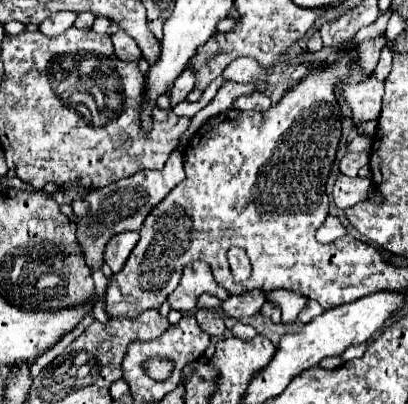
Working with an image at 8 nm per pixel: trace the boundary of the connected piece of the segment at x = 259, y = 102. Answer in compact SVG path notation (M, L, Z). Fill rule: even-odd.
M256 92L256 94L250 94L250 96L240 96L240 98L236 98L236 102L234 102L234 108L236 108L236 110L266 112L266 110L270 110L270 106L272 106L270 98L268 98L266 94L262 94L262 92Z

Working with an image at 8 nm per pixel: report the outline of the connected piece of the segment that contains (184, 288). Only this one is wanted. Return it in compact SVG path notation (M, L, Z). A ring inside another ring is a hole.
M192 262L184 268L180 286L168 296L170 308L180 310L180 312L190 312L196 308L196 300L200 294L214 294L220 300L228 298L228 290L220 288L220 284L214 280L210 266L206 262Z

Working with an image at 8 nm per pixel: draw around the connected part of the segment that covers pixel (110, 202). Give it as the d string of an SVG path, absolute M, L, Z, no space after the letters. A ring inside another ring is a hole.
M174 150L166 162L166 166L162 170L150 172L138 172L130 178L118 180L102 190L94 190L90 194L84 196L84 202L88 202L88 212L84 216L78 218L76 226L76 240L80 242L82 254L88 262L88 266L92 270L100 270L104 264L104 248L110 242L112 236L120 234L120 232L128 232L128 230L140 230L144 218L152 212L152 208L166 198L166 194L178 186L184 180L184 166L182 166L182 150Z

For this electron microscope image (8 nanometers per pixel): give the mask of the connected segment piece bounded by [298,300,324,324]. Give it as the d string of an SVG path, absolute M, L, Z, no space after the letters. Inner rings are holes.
M308 300L308 304L306 304L306 308L300 312L300 316L298 316L298 320L302 322L302 324L306 324L306 322L310 322L312 318L316 318L316 316L320 316L324 312L324 308L316 302L316 300Z

